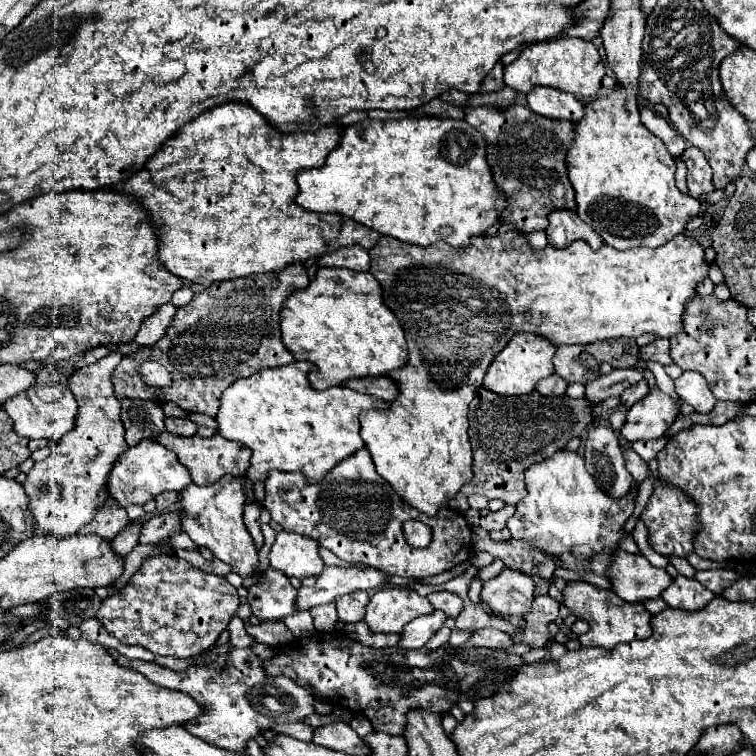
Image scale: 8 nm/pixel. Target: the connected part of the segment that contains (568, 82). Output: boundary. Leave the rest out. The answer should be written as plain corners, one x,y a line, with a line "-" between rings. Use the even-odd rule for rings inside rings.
555,38
549,42
535,42
527,46
515,62
505,66
505,84
515,88
521,94
527,94
531,86
551,86
569,94
575,94
577,98
591,98
601,88
601,78
605,76
605,64
601,60
601,54
597,46
583,38

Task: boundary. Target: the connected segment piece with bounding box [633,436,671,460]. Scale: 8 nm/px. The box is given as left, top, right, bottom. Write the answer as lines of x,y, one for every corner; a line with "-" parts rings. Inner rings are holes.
663,436
663,438
657,438
657,440
637,440
637,442
633,442
633,450
637,452
637,454
641,454
641,458
645,458
645,460
653,460
663,448
665,448
665,444
669,442
671,438
667,438
667,436

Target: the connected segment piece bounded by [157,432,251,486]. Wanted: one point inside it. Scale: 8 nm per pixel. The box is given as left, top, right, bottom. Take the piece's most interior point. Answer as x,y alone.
208,459

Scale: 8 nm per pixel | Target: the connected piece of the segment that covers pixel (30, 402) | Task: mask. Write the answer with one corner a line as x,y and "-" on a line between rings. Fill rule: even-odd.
33,384
25,392
3,402
3,408
13,418
13,428
23,438
47,438
59,442
67,432
75,428
79,406
69,386
63,384

